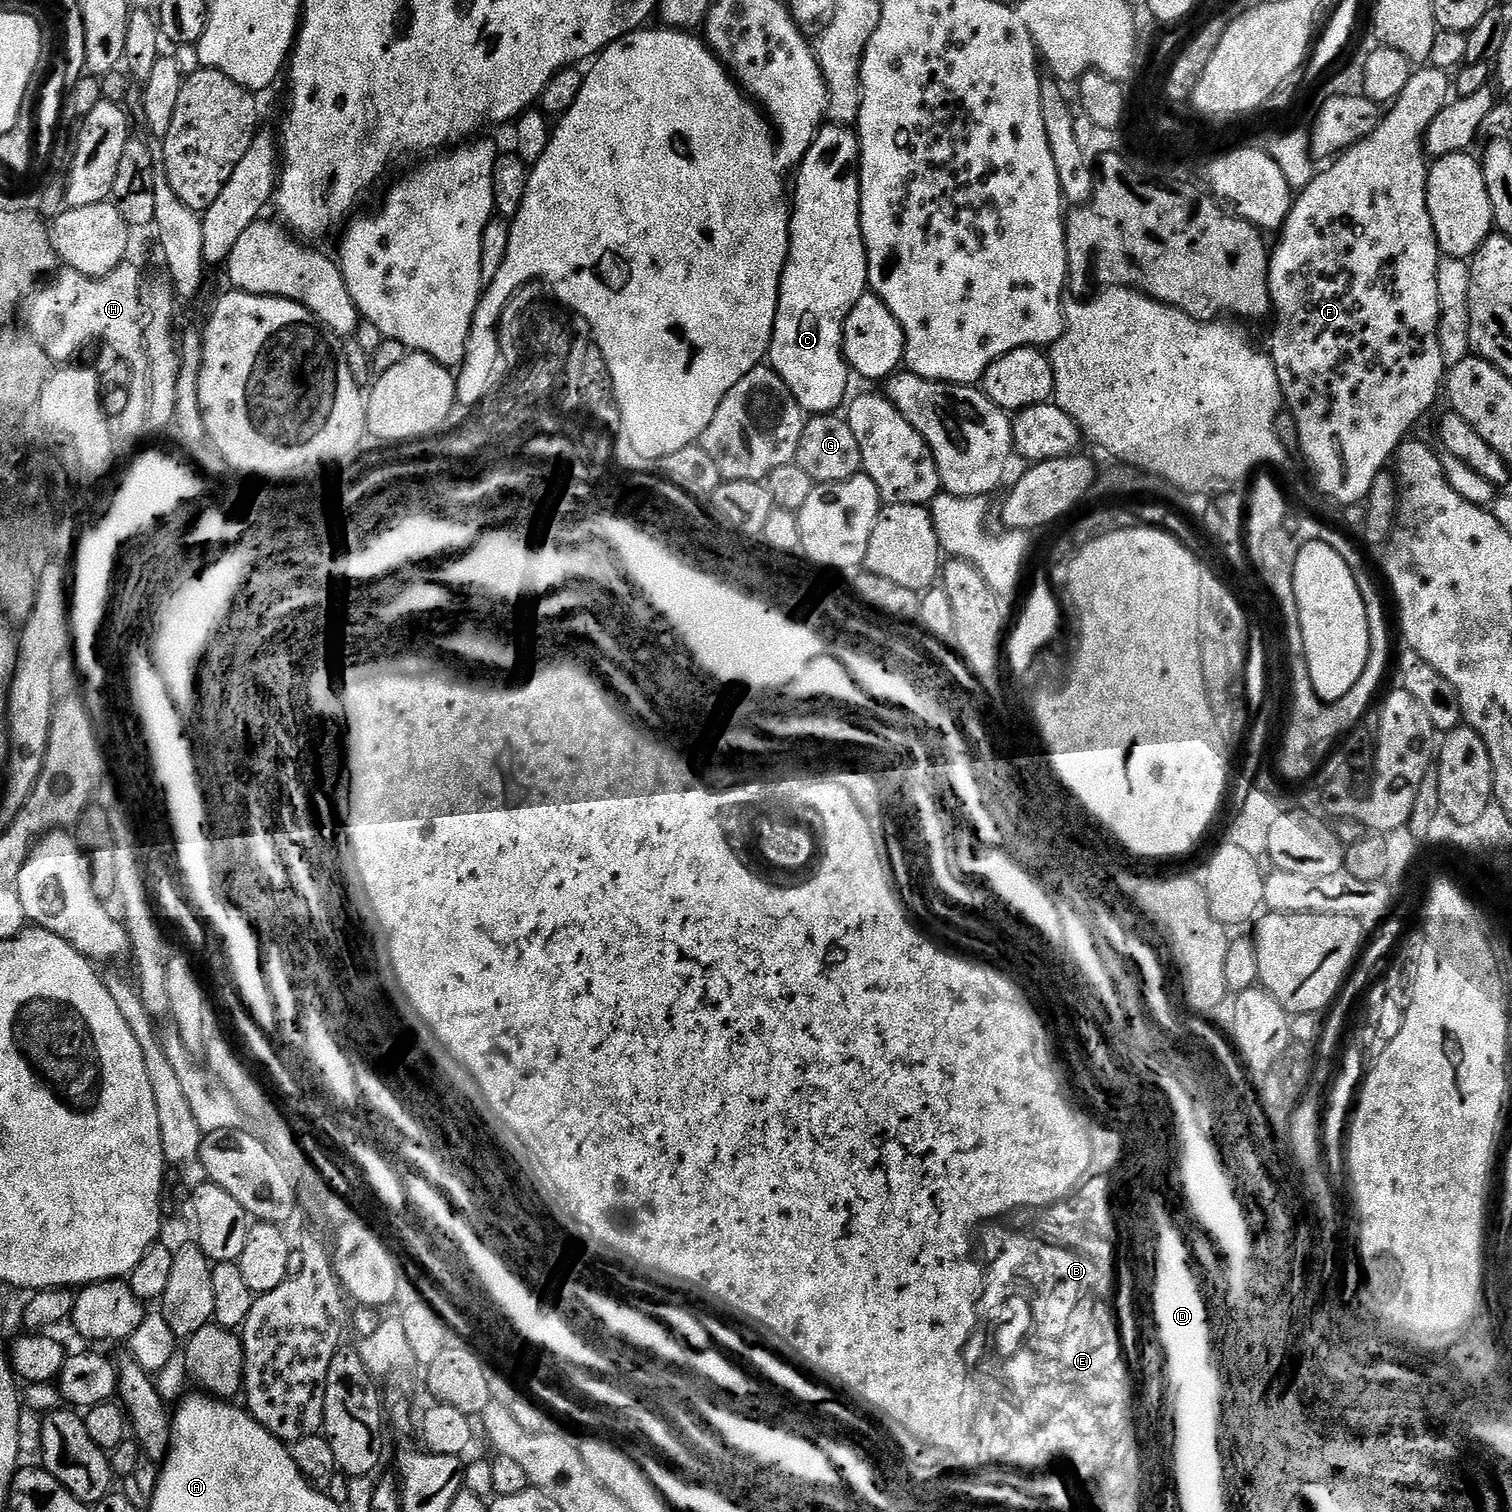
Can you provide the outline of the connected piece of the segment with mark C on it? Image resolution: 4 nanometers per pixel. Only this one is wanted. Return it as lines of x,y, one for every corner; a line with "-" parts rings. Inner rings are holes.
825,123
817,132
810,150
806,150
806,154
802,158
802,162
795,169
796,172
796,192
790,196
790,230
788,231
788,257
786,258
786,266
784,273
780,279
780,297
778,298
778,310
774,318
774,330
772,331
772,341
768,347
767,363
782,378
782,382
786,382
786,386
790,390
790,394
794,394
794,398
798,402
798,406
804,409
808,414
832,414
837,411
836,408
840,403
845,403
848,392
848,376
850,377
850,369
848,361
844,359
844,323
850,314
850,310
854,310
854,306
869,291
868,287
868,263
866,262
866,246
862,238
862,222
860,221
860,178
858,175
858,165
860,162
860,137
856,135
851,127
843,124

